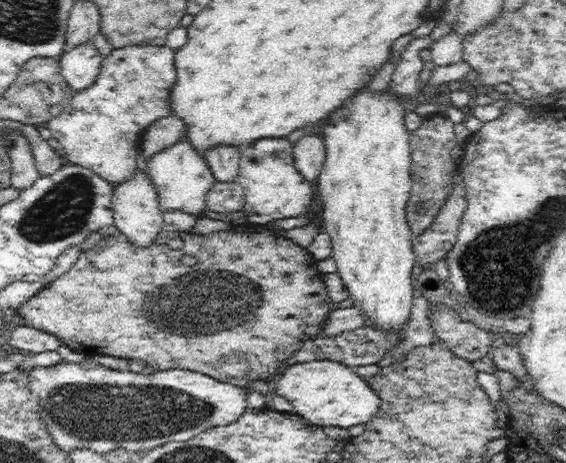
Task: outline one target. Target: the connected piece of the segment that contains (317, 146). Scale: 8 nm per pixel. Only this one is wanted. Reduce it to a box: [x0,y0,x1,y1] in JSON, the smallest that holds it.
[293,137,325,181]

